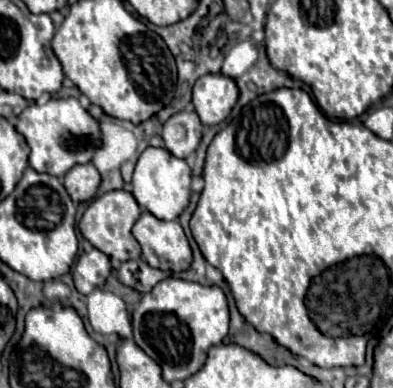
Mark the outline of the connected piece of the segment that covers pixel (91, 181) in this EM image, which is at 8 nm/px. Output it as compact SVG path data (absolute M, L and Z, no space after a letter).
M92 163L86 165L74 165L64 179L66 191L70 193L74 203L80 201L90 201L100 185L100 173L96 171L96 167Z

